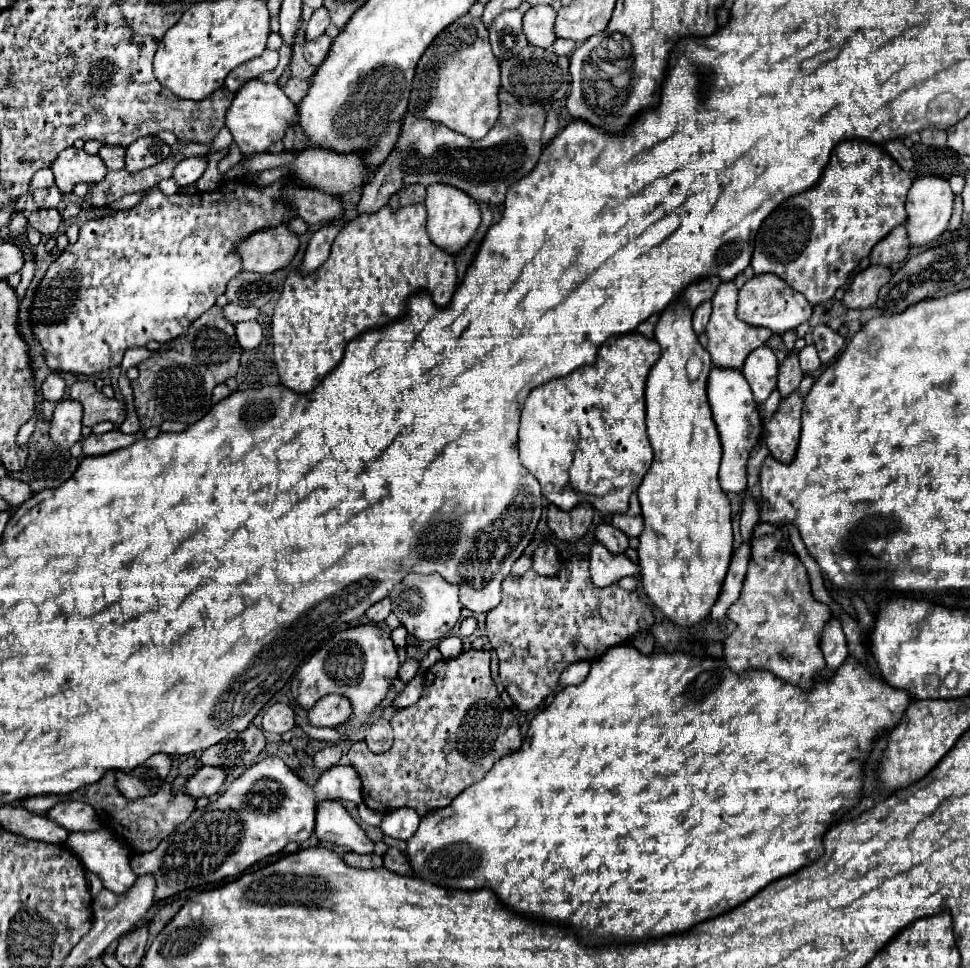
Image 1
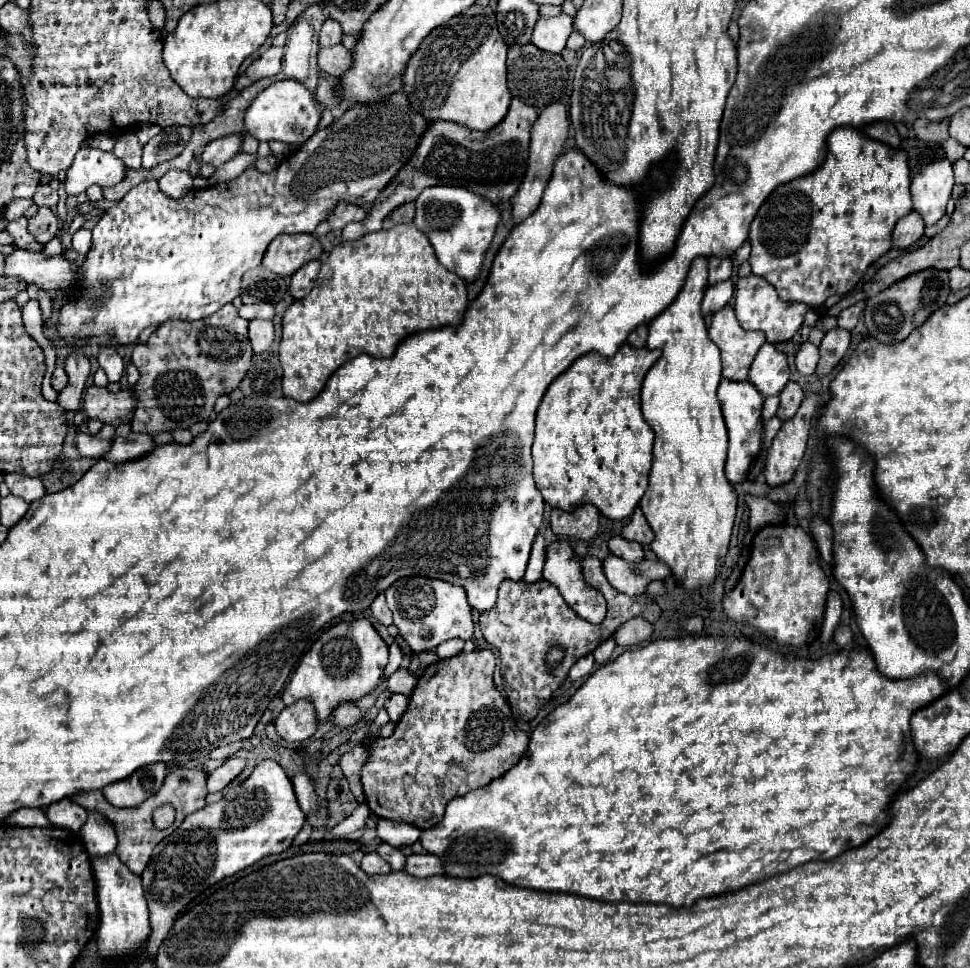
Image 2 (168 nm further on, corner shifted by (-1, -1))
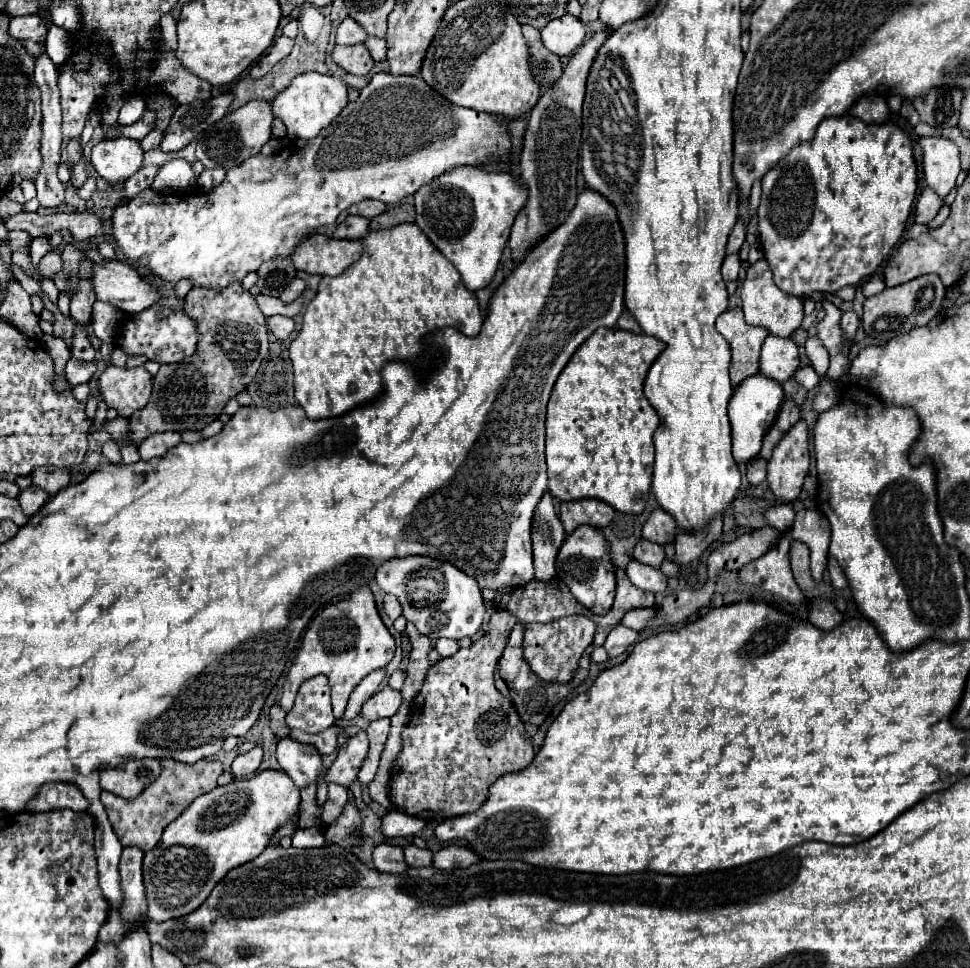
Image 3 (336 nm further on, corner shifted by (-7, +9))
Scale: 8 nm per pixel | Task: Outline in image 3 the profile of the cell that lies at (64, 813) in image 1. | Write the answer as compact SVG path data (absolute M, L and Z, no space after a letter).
M44 785L40 789L36 801L28 805L28 811L56 811L56 809L72 809L72 811L86 811L88 801L84 801L84 795L76 785Z

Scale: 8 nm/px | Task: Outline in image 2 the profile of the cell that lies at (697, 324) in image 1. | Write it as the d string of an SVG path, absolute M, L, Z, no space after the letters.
M722 281L722 283L710 285L706 289L706 295L704 295L704 301L702 301L702 313L708 315L708 313L722 309L732 299L732 293L734 293L732 281Z

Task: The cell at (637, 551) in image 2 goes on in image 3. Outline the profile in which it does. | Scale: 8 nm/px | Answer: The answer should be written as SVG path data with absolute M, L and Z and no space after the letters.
M638 539L638 543L634 545L634 559L646 565L656 565L660 567L660 563L664 561L664 549L658 543L646 541L646 539Z

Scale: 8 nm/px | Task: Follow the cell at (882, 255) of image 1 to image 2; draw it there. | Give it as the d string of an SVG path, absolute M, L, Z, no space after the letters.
M910 211L908 215L904 215L894 229L894 249L906 249L910 245L914 245L922 235L924 235L924 223L922 223L922 215L918 215L918 211Z

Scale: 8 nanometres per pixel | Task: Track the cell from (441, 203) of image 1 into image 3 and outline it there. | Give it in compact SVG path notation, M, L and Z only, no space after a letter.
M456 167L414 193L416 225L454 263L470 291L492 281L520 205L524 205L520 181L510 173L484 173L476 167Z

